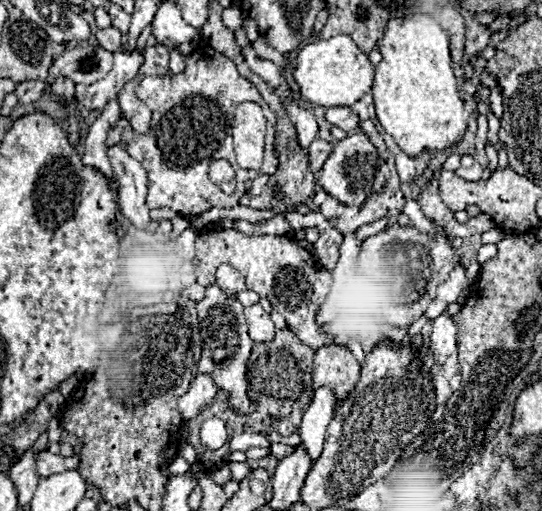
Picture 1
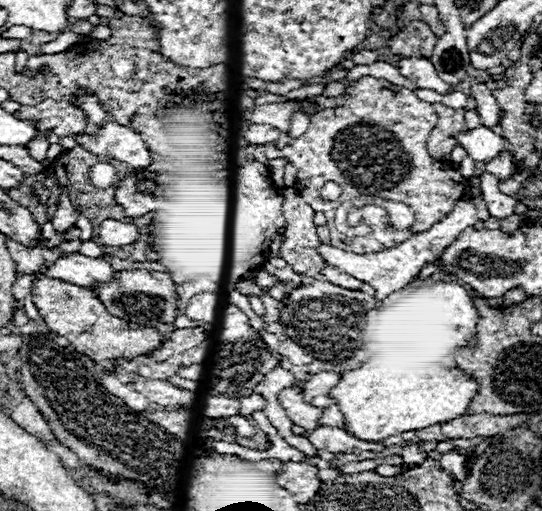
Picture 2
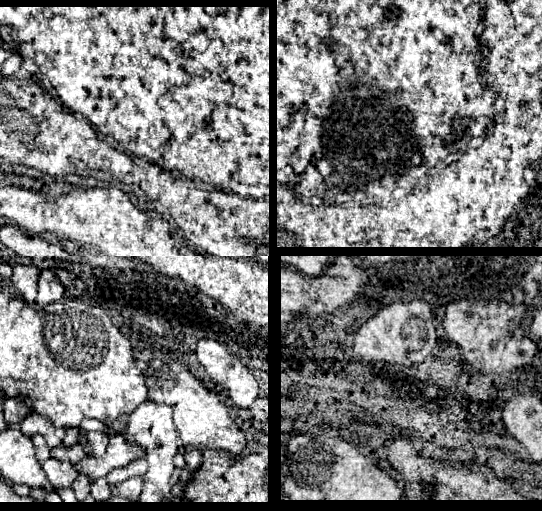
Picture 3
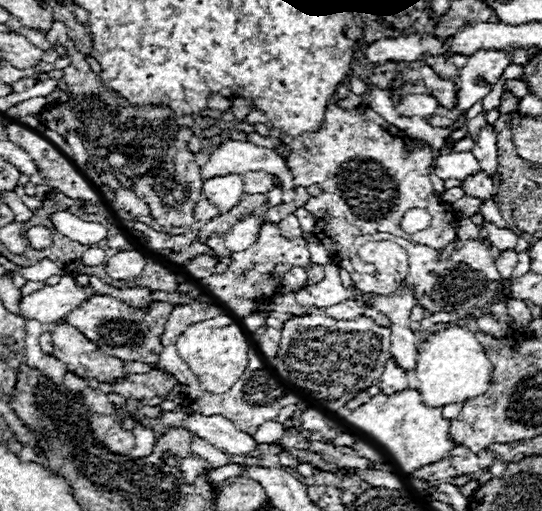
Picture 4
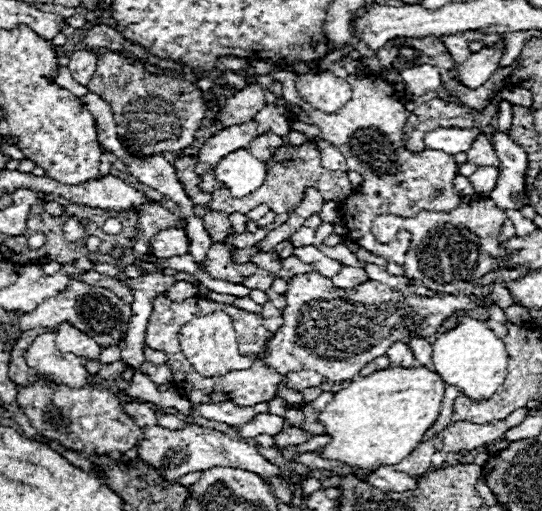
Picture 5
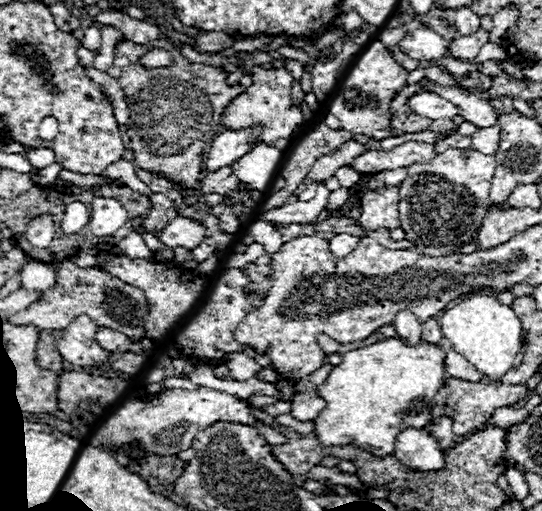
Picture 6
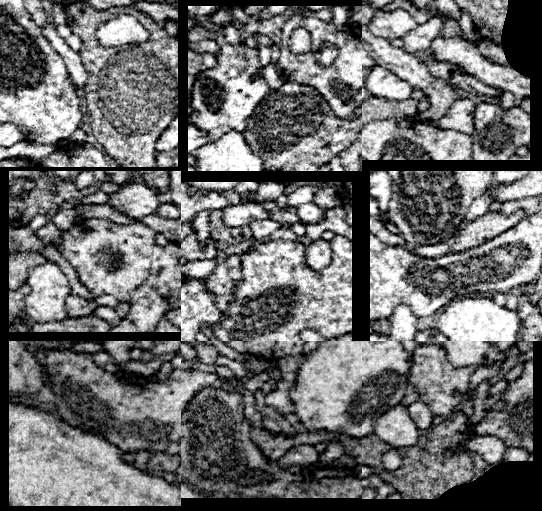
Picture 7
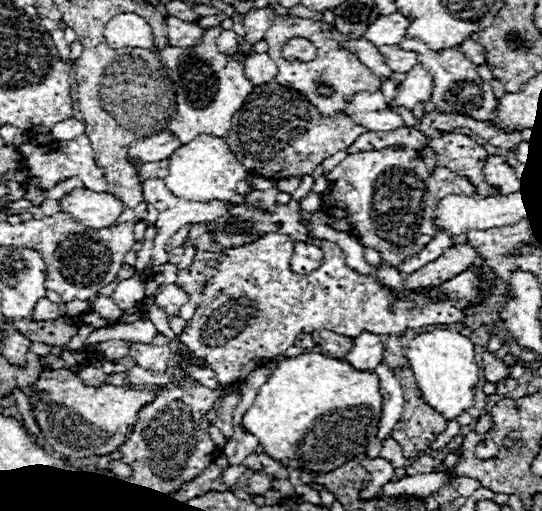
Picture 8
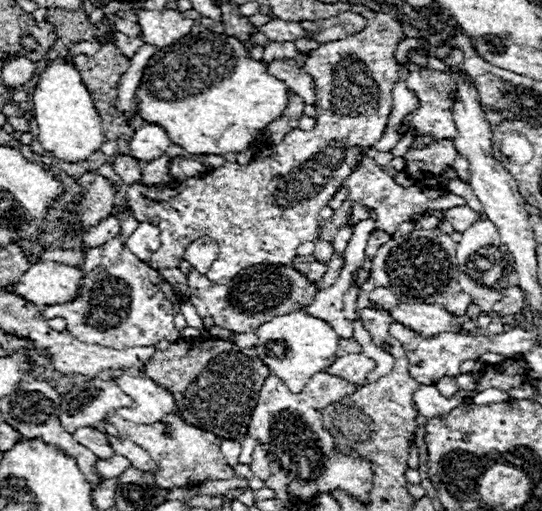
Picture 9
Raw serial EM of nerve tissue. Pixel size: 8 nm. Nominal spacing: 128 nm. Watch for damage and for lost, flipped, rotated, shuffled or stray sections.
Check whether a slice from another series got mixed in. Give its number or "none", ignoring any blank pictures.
3

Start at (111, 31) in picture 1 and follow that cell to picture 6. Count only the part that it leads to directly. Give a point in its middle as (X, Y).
(526, 152)

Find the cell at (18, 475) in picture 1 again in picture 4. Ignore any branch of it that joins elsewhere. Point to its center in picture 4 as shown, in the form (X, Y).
(16, 49)

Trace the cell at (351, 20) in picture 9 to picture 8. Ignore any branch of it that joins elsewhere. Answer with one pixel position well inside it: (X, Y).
(210, 480)

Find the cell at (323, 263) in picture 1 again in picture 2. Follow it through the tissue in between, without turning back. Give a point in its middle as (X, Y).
(246, 287)

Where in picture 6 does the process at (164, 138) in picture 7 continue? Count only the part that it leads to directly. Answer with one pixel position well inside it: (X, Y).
(231, 145)

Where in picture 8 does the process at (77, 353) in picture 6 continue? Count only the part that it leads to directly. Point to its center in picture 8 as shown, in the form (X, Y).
(22, 275)

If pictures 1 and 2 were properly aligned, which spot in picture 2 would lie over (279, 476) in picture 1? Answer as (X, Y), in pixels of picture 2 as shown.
(54, 237)

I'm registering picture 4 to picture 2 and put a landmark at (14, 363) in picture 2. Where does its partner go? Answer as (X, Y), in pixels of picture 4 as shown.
(16, 409)

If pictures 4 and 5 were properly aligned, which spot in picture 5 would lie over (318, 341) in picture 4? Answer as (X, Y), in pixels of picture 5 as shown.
(332, 312)

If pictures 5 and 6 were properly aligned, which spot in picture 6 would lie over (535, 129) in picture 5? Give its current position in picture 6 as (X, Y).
(541, 95)

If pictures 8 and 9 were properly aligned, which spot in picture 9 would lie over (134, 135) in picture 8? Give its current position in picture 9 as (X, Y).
(358, 385)

